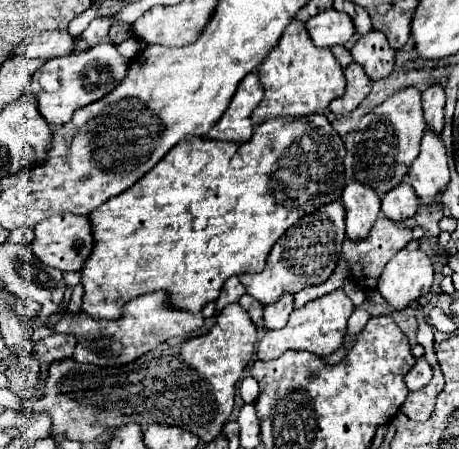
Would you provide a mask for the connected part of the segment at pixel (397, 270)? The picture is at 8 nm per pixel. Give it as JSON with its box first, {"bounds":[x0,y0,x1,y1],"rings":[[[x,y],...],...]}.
{"bounds":[378,249,434,311],"rings":[[[402,249],[382,271],[378,291],[390,311],[402,311],[424,297],[432,289],[432,283],[434,267],[430,257],[420,249]]]}

